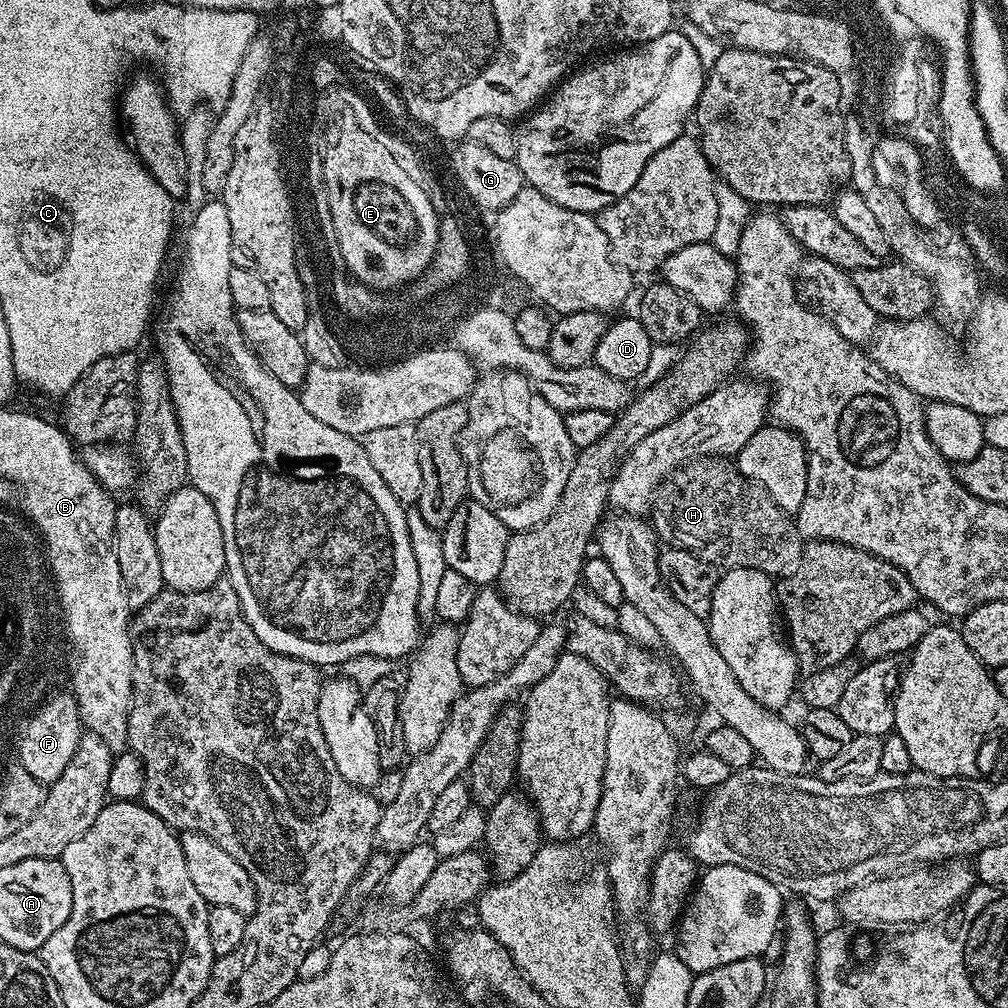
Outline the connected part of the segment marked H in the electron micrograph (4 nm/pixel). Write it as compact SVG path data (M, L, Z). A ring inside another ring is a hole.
M723 456L694 460L671 473L670 482L661 484L656 492L650 523L657 537L667 547L684 548L693 552L698 558L710 562L717 570L749 568L762 570L773 578L783 578L798 570L806 547L804 537L796 528L795 519L782 511L778 502L774 502L774 498L770 498L770 494L766 494L762 486L747 480L736 469L735 463Z

